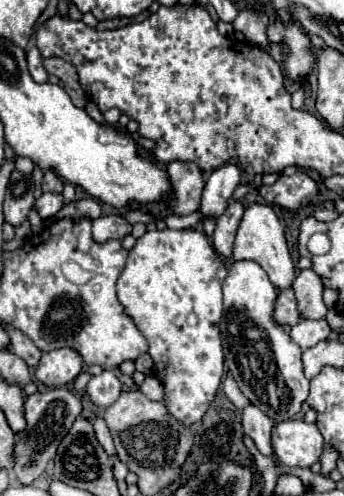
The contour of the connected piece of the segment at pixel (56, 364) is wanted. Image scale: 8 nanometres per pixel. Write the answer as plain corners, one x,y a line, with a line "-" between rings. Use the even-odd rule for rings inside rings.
72,348
52,350
42,354
42,360
36,370
36,378
48,388
66,386
74,382
74,378
82,372
82,366
84,362
76,350

